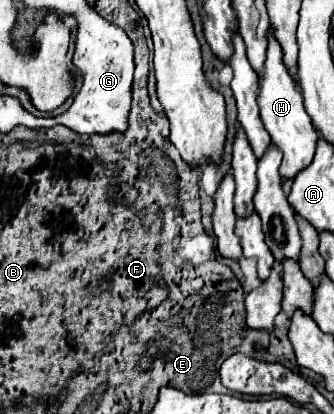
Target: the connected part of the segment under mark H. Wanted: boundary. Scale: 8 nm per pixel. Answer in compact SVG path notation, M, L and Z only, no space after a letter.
M269 29L269 49L267 49L267 61L265 61L265 71L263 77L259 79L259 107L261 107L261 119L265 123L265 129L271 135L271 141L279 147L283 153L283 163L281 163L281 175L285 179L297 177L309 163L313 161L315 155L315 145L317 145L317 129L311 123L311 117L307 115L303 107L303 97L301 91L297 89L297 83L293 77L289 77L283 61L281 61L281 47L273 39L273 29Z

